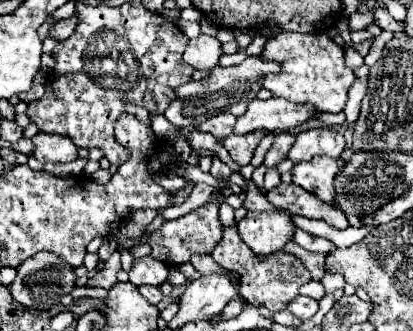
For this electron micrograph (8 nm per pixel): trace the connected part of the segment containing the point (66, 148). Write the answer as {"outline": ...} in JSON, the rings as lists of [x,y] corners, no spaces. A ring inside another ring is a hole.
{"outline":[[[39,132],[37,136],[33,136],[33,158],[37,158],[39,162],[73,162],[77,158],[77,148],[75,144],[71,144],[71,140],[67,140],[65,136],[53,136],[53,134],[45,134]]]}

